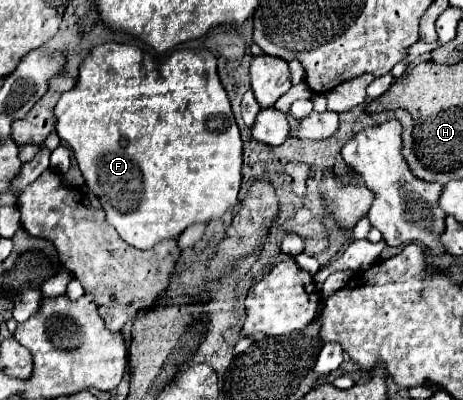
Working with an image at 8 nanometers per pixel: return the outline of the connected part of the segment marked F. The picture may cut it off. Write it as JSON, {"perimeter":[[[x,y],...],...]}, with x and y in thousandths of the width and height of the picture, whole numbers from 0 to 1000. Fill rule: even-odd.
{"perimeter":[[[222,108],[210,113],[175,158],[166,208],[153,228],[136,233],[127,258],[119,263],[119,328],[127,348],[136,348],[153,373],[171,408],[171,423],[184,443],[188,468],[214,493],[222,528],[231,533],[235,563],[244,563],[266,603],[274,603],[292,623],[326,623],[343,603],[387,593],[408,563],[417,558],[447,558],[460,548],[473,548],[490,523],[508,518],[516,463],[521,463],[521,408],[525,408],[525,353],[516,343],[516,318],[508,308],[508,293],[499,283],[499,258],[490,243],[486,218],[477,213],[477,198],[469,188],[469,148],[456,128],[434,123],[434,163],[343,163],[339,178],[330,178],[330,158],[348,158],[352,133],[309,128],[296,113],[274,108]]]}

